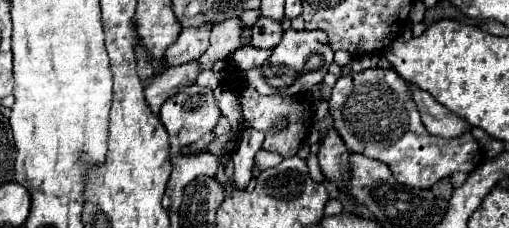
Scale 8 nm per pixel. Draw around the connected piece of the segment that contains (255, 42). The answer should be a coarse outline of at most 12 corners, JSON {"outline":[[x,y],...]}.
{"outline":[[260,17],[252,27],[252,47],[280,43],[280,21]]}

